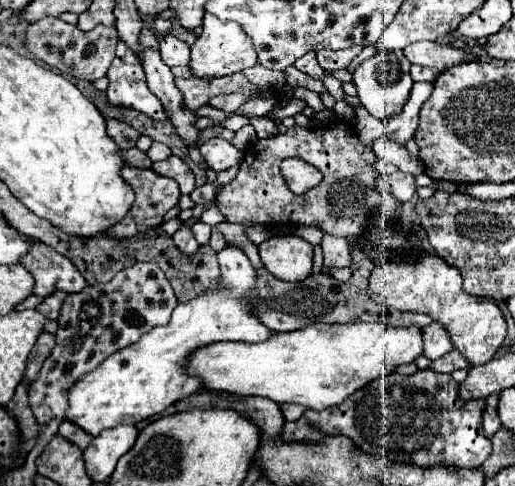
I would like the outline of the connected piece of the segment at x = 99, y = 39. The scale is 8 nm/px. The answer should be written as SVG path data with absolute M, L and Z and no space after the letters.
M41 18L39 22L29 24L25 32L25 46L37 60L59 70L61 74L69 74L73 78L81 78L87 82L95 82L97 78L103 78L107 74L115 58L117 42L119 36L113 26L111 28L95 26L93 30L83 32L77 26L63 22L61 18Z

